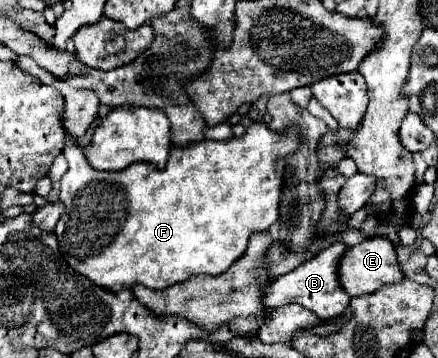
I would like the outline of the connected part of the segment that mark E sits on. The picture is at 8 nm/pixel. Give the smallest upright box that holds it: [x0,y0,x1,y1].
[339,237,403,297]

